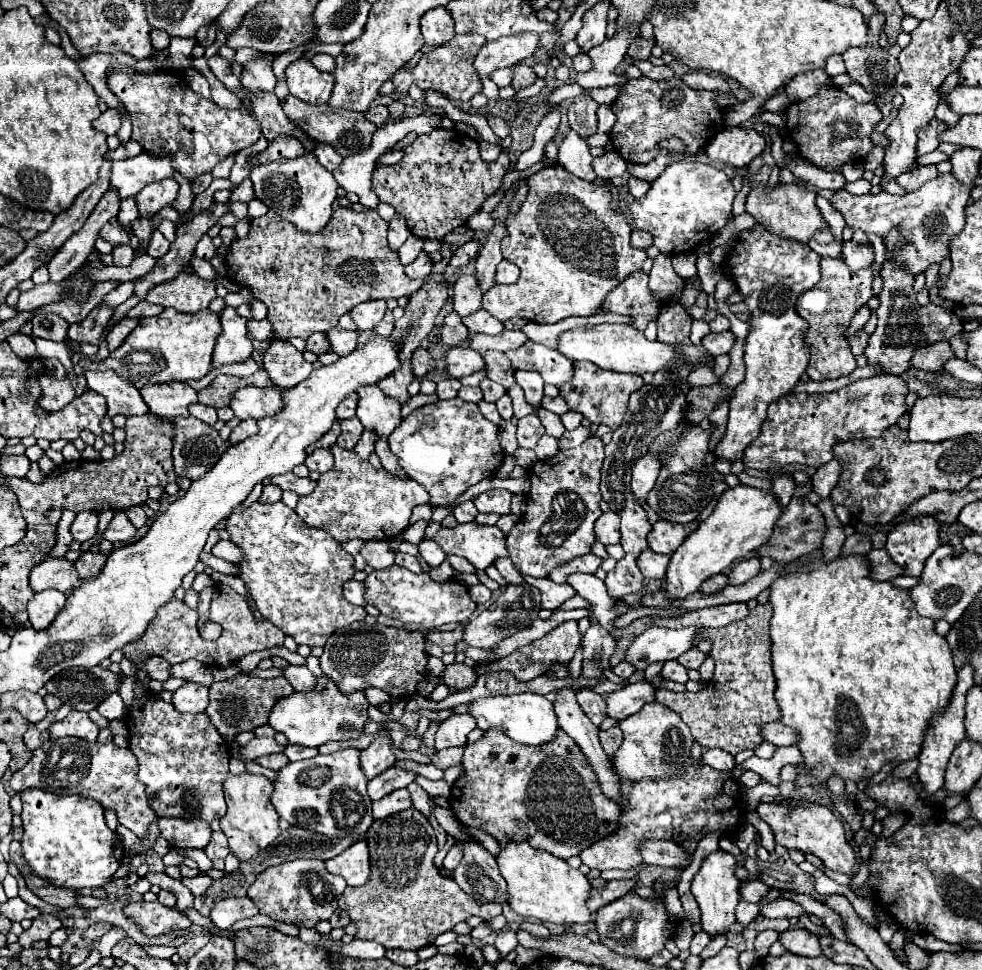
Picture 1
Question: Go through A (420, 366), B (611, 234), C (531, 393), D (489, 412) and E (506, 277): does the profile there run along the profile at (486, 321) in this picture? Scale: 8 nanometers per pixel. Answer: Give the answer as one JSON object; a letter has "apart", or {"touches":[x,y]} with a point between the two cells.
{"A":"apart","B":{"touches":[491,315]},"C":"apart","D":"apart","E":"apart"}

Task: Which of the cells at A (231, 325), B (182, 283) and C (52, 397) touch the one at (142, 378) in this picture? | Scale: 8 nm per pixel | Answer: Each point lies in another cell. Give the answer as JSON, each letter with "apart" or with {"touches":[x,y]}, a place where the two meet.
{"A":{"touches":[214,341]},"B":{"touches":[183,311]},"C":"apart"}

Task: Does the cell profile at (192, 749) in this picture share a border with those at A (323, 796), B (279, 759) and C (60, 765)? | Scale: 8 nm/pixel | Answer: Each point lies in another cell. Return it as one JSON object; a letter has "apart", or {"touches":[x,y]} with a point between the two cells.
{"A":"apart","B":"apart","C":{"touches":[142,782]}}

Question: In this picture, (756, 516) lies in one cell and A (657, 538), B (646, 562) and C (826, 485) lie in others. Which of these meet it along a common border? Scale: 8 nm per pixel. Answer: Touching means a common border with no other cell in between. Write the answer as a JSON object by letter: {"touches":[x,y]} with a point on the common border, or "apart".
{"A":{"touches":[684,539]},"B":{"touches":[666,568]},"C":"apart"}

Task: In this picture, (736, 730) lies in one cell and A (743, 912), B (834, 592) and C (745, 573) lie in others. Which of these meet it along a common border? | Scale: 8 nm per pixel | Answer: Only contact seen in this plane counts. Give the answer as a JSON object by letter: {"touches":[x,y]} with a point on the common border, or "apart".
{"A":"apart","B":{"touches":[771,661]},"C":"apart"}

